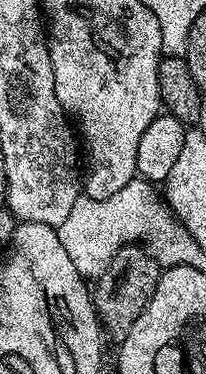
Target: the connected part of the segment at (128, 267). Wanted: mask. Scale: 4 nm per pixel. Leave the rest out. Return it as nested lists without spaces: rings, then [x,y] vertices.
[[[125,246],[112,258],[108,268],[93,283],[95,312],[99,314],[102,330],[115,341],[121,341],[133,329],[133,321],[141,317],[145,305],[157,289],[161,268],[157,260],[142,246]]]

